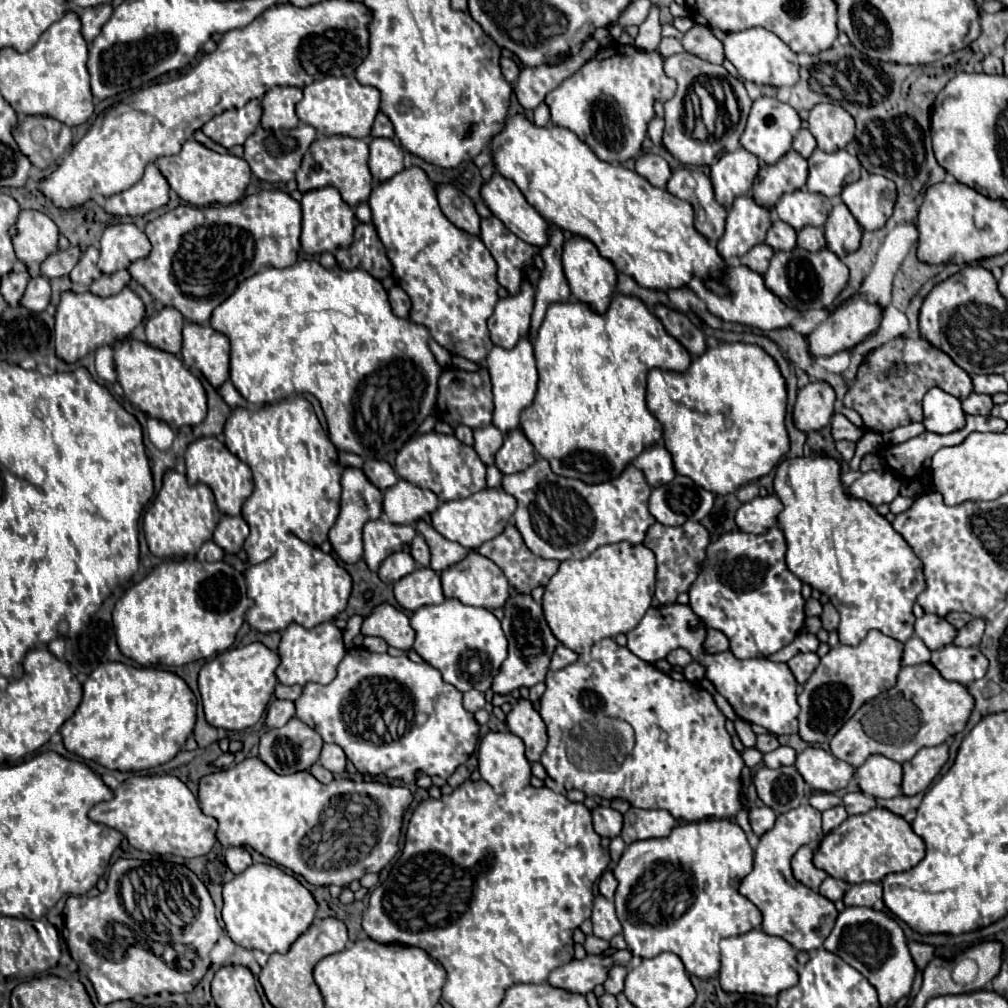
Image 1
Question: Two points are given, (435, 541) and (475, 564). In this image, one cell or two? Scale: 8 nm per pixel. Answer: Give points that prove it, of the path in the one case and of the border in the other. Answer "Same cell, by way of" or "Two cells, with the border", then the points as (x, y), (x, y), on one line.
Two cells, with the border (440, 574), (465, 559), (469, 554), (469, 550)

